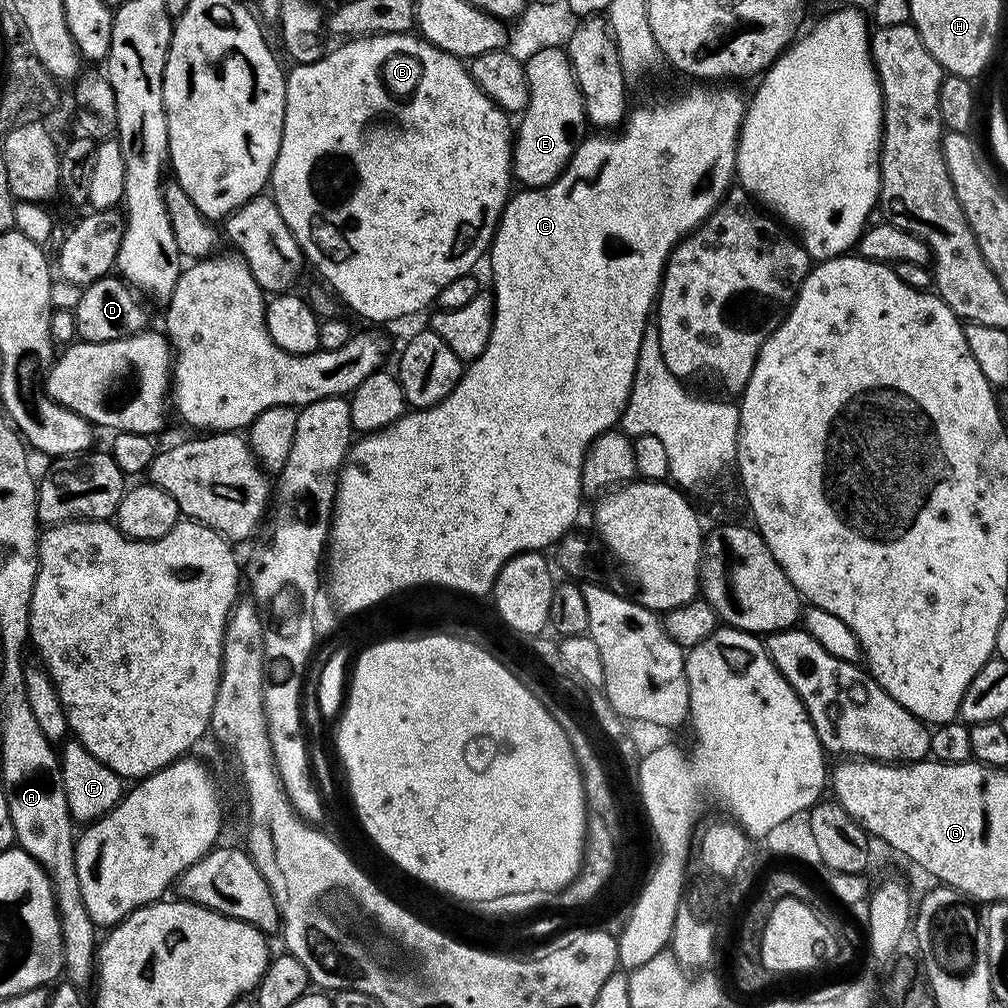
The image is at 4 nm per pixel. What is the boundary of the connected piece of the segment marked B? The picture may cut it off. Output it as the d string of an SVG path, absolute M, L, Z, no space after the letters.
M399 32L399 33L398 33L398 34L386 34L386 35L385 35L385 36L358 36L358 37L355 37L355 38L348 38L348 39L345 39L345 40L344 40L344 41L343 41L343 42L340 42L340 43L337 43L337 44L340 44L340 45L338 45L338 46L337 46L337 48L336 48L336 49L334 49L334 50L333 50L333 52L332 52L332 49L331 49L331 50L328 50L328 51L325 51L325 53L324 53L324 55L322 55L322 56L320 56L320 57L318 57L318 58L317 58L317 60L315 60L315 61L314 61L314 62L310 62L310 63L309 63L309 64L296 64L296 65L295 65L295 67L293 67L293 68L292 68L292 69L291 69L291 71L289 71L289 72L288 72L288 74L289 74L289 75L290 75L290 76L291 76L291 78L292 78L292 84L290 84L290 83L288 83L288 82L287 82L287 81L286 81L286 80L285 80L285 81L284 81L284 129L283 129L283 130L282 130L282 142L281 142L281 143L280 143L280 149L279 149L279 150L278 150L278 158L277 158L277 159L276 159L276 161L275 161L275 162L274 162L274 166L273 166L273 167L272 167L272 178L271 178L271 181L270 181L270 195L271 195L271 197L272 197L272 199L273 199L273 200L275 200L275 201L276 201L276 205L277 205L277 206L278 206L278 210L279 210L279 211L280 211L280 213L281 213L281 214L282 214L282 218L283 218L283 219L284 219L284 221L285 221L285 222L286 222L286 226L290 226L290 230L291 230L291 231L292 231L292 232L293 232L293 234L295 234L295 235L296 235L296 241L297 241L297 242L298 242L298 243L299 243L299 244L300 244L300 249L301 249L301 250L302 250L302 251L303 251L303 252L304 252L304 259L305 259L305 261L307 261L307 263L308 263L308 264L309 264L309 265L311 265L311 267L312 267L312 264L313 264L313 266L314 266L314 267L316 267L316 268L317 268L317 270L318 270L318 271L320 271L320 272L321 272L321 274L322 274L322 275L324 275L324 276L325 276L325 278L326 278L326 279L328 279L328 280L329 280L329 282L330 282L330 283L332 283L332 288L333 288L333 290L332 290L332 289L331 289L331 291L332 291L332 292L333 292L333 293L335 293L335 295L336 295L336 296L337 296L337 297L339 297L339 299L340 299L340 300L341 300L341 301L343 301L343 300L342 300L342 299L344 299L344 300L345 300L345 302L346 302L346 303L348 303L348 304L349 304L349 306L350 306L350 307L352 307L352 308L353 308L353 310L354 310L354 311L356 311L356 312L357 312L357 314L358 314L358 315L360 315L360 316L361 316L361 318L362 318L362 319L364 319L364 320L373 320L373 322L374 322L374 323L376 323L376 324L384 324L384 323L386 323L386 322L387 322L387 320L400 320L400 319L402 319L402 318L403 318L403 316L412 316L412 315L414 315L414 314L415 314L415 312L420 312L420 311L422 311L422 310L423 310L423 308L424 308L424 307L426 307L426 306L427 306L427 304L428 304L428 303L430 303L430 302L431 302L431 300L432 300L432 303L433 303L433 301L435 301L435 300L436 300L436 299L437 299L437 297L439 297L439 294L440 294L440 291L442 291L442 290L443 290L443 288L444 288L444 287L445 287L445 286L446 286L446 285L448 285L448 284L449 284L449 283L450 283L450 282L454 282L454 278L458 278L458 277L459 277L459 276L467 276L467 275L469 275L469 273L471 273L471 272L472 272L472 271L473 271L473 269L472 269L472 267L474 267L474 266L475 266L475 264L476 264L476 263L478 263L478 262L479 262L479 260L480 260L480 259L482 259L482 258L483 258L483 256L484 256L484 259L485 259L485 256L486 256L486 253L487 253L487 252L488 252L488 251L489 251L489 249L491 249L491 247L492 247L492 237L493 237L493 236L495 236L495 235L496 235L496 226L497 226L497 224L499 224L499 223L500 223L500 216L501 216L501 215L502 215L502 214L503 214L503 213L504 213L504 208L505 208L505 206L506 206L506 205L508 205L508 201L509 201L509 199L510 199L510 191L509 191L509 192L508 192L508 187L510 187L510 186L511 186L511 184L514 184L514 177L513 177L513 174L512 174L512 146L513 146L513 143L514 143L514 124L513 124L513 121L512 121L512 124L511 124L511 122L510 122L510 121L508 121L508 120L511 120L511 119L510 119L510 116L509 116L509 113L506 113L506 112L503 112L503 111L502 111L502 109L500 109L500 107L498 107L498 105L496 105L496 103L495 103L495 102L493 102L493 100L491 100L491 99L490 99L490 98L489 98L489 97L488 97L488 96L487 96L487 94L485 94L485 92L483 92L483 90L481 90L481 88L479 88L479 86L477 86L477 85L476 85L476 83L475 83L475 82L474 82L474 78L473 78L473 77L472 77L472 73L471 73L471 71L469 71L469 69L468 69L468 68L467 68L467 67L466 67L466 64L465 64L465 61L464 61L464 60L463 60L463 59L461 59L461 57L458 57L458 56L451 56L451 55L450 55L450 54L449 54L449 53L448 53L448 52L443 52L443 51L442 51L442 49L441 49L441 48L435 48L435 47L434 47L434 46L433 46L433 45L432 45L432 44L430 44L430 43L428 43L428 41L427 41L427 40L425 40L425 39L423 39L423 38L421 38L421 37L420 37L420 36L419 36L419 35L416 35L416 34L405 34L405 33L403 33L403 32Z

